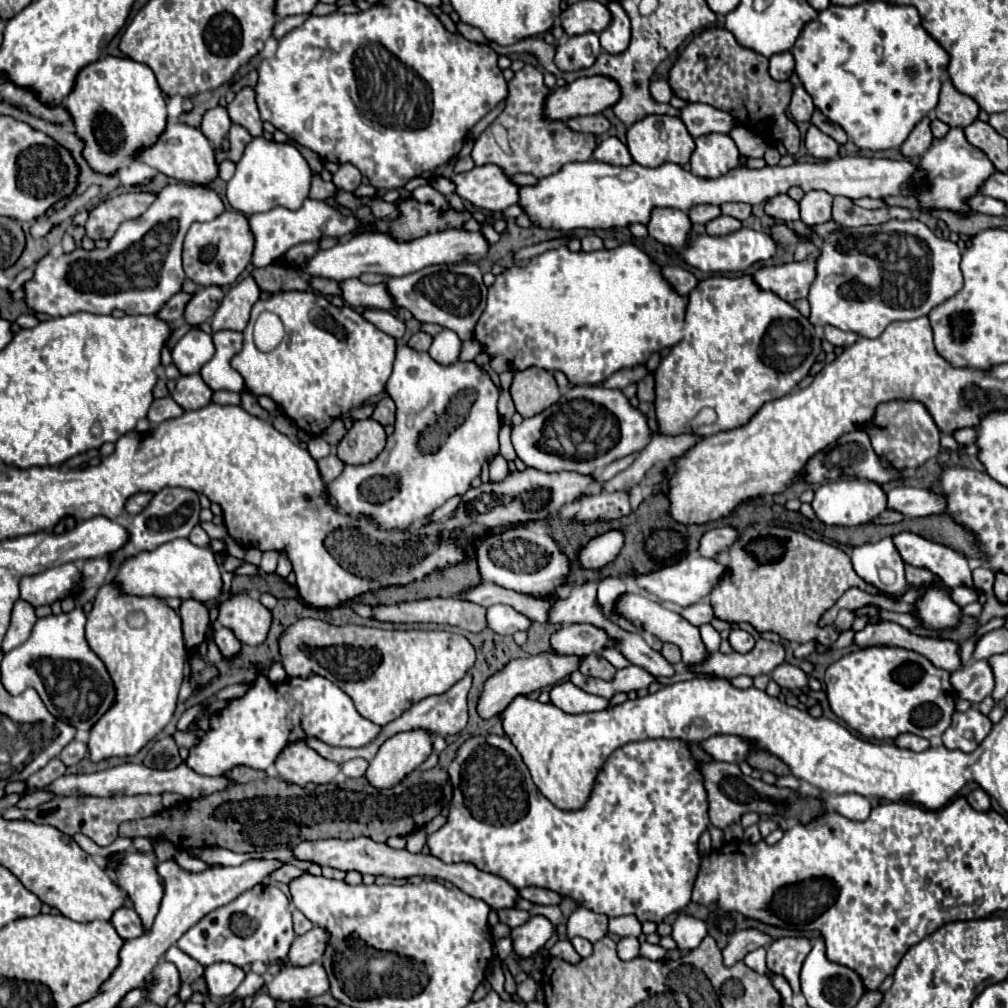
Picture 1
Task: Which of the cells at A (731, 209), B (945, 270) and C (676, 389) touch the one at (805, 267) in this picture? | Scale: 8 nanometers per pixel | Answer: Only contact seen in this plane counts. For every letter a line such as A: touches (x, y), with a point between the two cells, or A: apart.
A: apart
B: touches (816, 272)
C: touches (770, 290)

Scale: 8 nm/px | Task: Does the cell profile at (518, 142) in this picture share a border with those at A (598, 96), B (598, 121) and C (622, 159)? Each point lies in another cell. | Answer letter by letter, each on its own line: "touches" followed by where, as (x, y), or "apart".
A: touches (546, 113)
B: touches (579, 130)
C: touches (594, 150)

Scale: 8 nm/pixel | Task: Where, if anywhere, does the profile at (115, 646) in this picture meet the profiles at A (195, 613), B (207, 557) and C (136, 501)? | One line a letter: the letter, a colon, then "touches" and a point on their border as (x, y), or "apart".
A: touches (182, 632)
B: touches (136, 594)
C: apart

